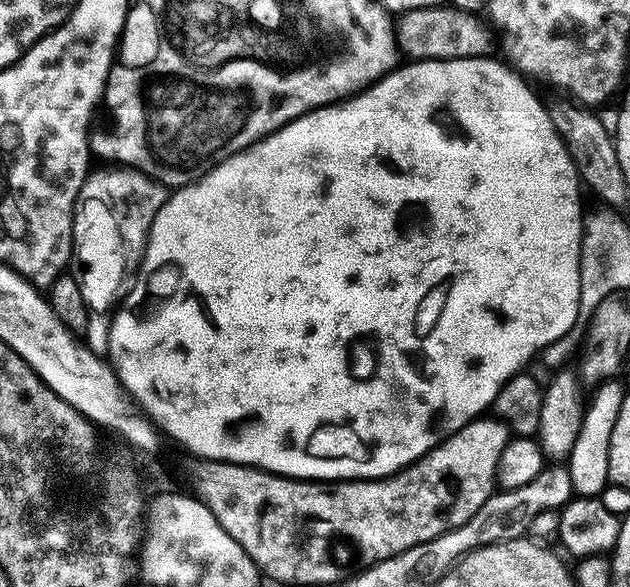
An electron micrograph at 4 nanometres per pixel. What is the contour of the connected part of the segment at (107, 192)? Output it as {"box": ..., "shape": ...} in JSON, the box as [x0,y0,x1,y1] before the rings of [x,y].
{"box":[71,166,167,317],"shape":[[[124,166],[101,167],[105,168],[99,169],[98,172],[97,169],[90,171],[89,177],[83,182],[81,192],[77,195],[77,211],[73,214],[73,254],[71,257],[73,265],[71,268],[71,275],[79,282],[79,294],[83,294],[83,302],[89,307],[90,313],[92,313],[94,317],[105,315],[105,317],[108,317],[110,313],[114,311],[115,305],[119,300],[119,293],[122,291],[123,285],[126,283],[125,275],[127,275],[128,272],[129,275],[136,273],[141,262],[141,255],[145,252],[145,243],[149,237],[149,231],[155,222],[155,214],[159,214],[159,210],[165,205],[167,199],[167,189],[165,185],[160,184],[158,180],[152,180],[147,173],[139,171],[138,168],[127,168]]]}

